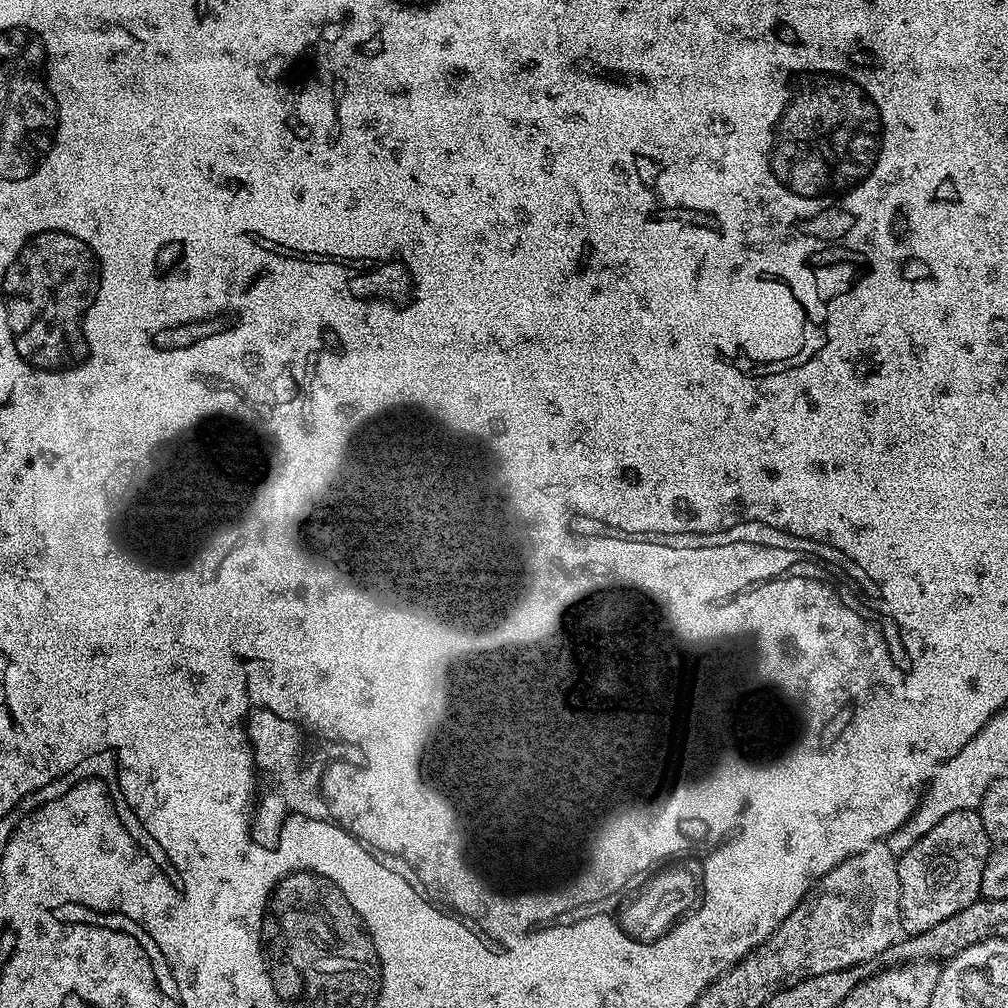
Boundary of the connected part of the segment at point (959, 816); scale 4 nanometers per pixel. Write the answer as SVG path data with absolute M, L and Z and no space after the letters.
M965 810L946 814L928 831L910 850L902 853L896 861L898 866L898 882L900 883L900 931L909 936L917 936L930 926L938 926L938 922L946 922L958 914L958 910L966 910L966 906L981 899L982 870L986 866L986 858L990 851L990 841L982 826L979 811Z

